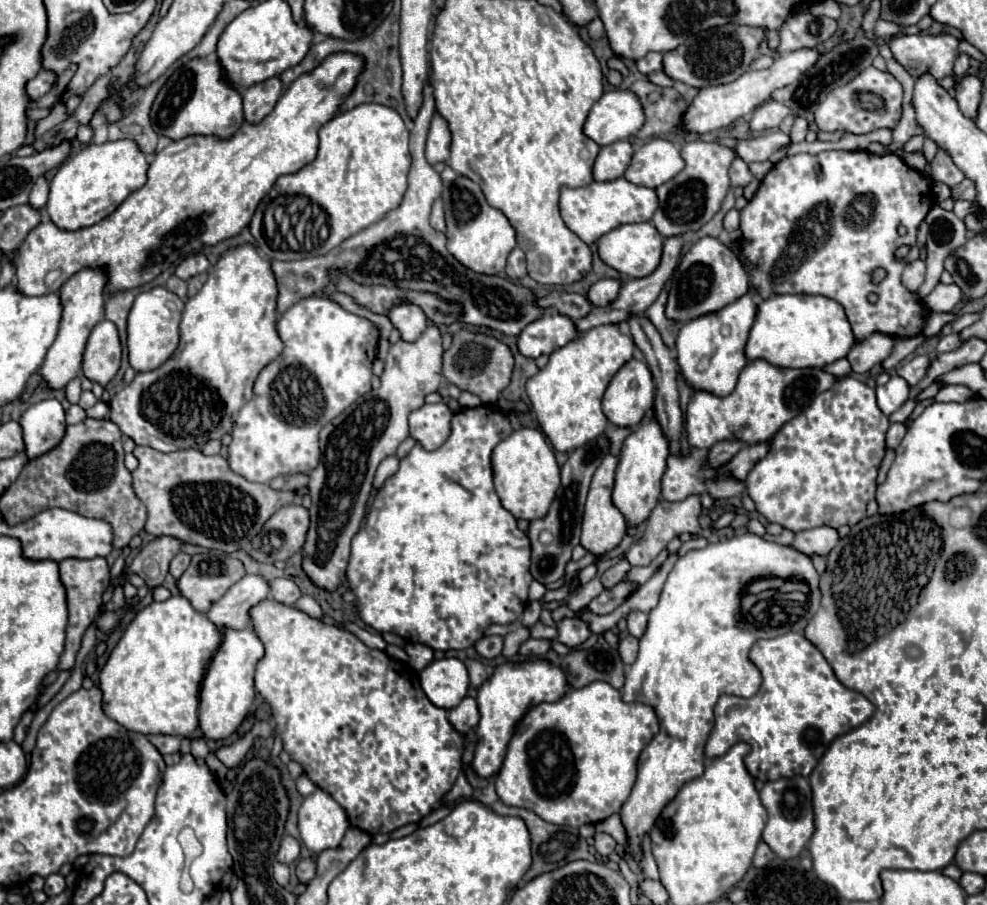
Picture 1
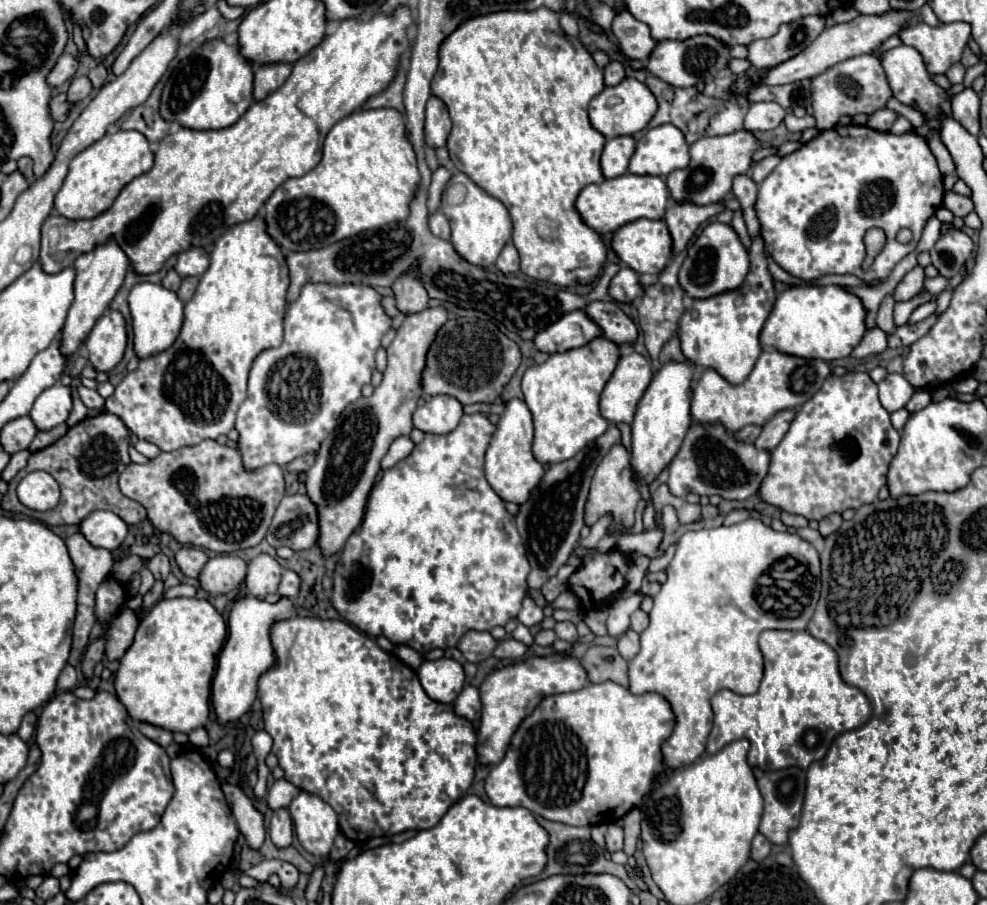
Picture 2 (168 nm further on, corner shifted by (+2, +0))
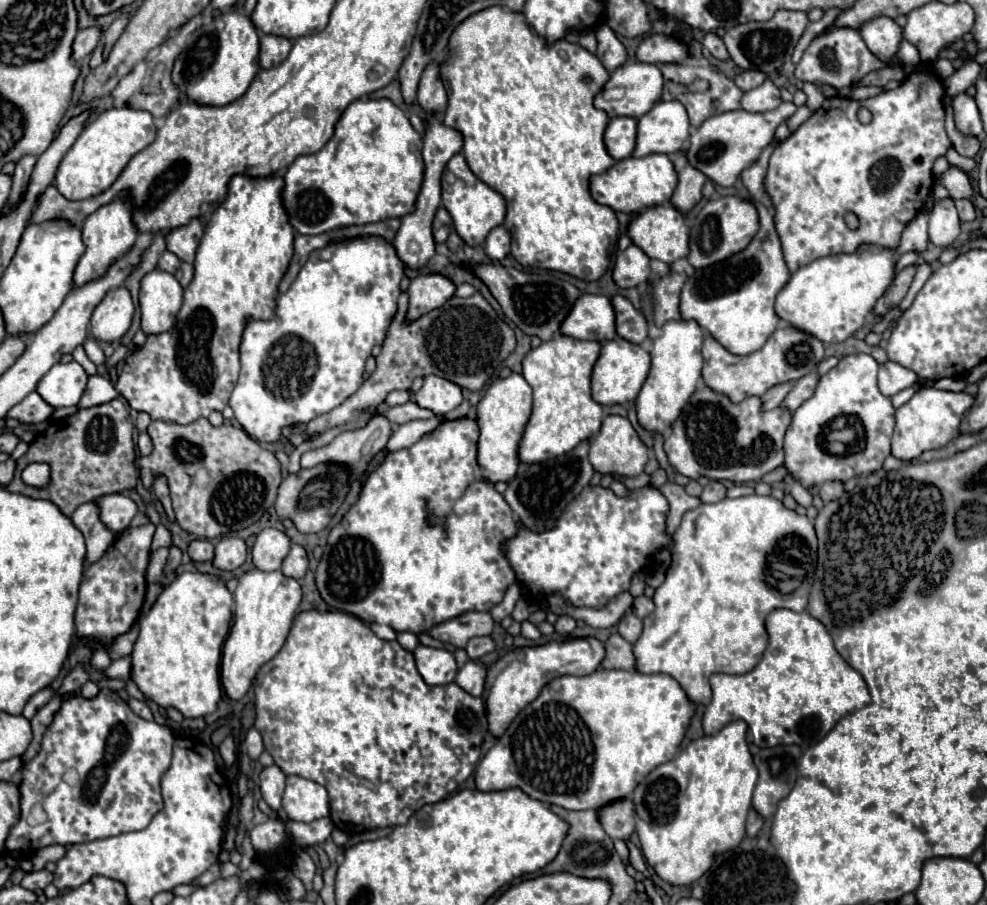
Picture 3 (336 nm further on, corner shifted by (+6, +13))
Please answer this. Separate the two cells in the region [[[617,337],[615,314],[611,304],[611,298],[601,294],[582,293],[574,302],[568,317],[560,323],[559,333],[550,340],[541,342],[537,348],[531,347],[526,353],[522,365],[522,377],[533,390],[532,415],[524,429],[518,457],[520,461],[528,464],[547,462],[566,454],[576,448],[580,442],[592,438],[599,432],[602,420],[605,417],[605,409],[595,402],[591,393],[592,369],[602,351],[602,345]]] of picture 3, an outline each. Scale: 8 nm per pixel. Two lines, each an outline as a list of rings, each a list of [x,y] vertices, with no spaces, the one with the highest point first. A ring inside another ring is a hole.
[[[582,293],[568,317],[560,323],[559,333],[570,338],[594,340],[603,345],[617,337],[611,298]]]
[[[560,333],[541,343],[537,348],[531,347],[521,363],[522,377],[533,390],[532,415],[526,424],[518,447],[520,461],[528,464],[547,462],[551,458],[570,452],[583,440],[596,435],[605,417],[605,409],[598,402],[595,402],[591,393],[592,369],[600,356],[602,345],[594,340],[570,338],[570,336],[564,336]]]

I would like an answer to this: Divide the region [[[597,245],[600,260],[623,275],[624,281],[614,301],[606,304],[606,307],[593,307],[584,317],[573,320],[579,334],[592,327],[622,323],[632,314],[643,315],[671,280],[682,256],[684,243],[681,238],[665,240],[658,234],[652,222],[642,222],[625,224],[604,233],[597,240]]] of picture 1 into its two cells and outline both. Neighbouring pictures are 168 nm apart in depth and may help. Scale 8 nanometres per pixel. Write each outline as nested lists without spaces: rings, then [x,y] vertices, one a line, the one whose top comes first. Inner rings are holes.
[[[652,222],[625,224],[604,233],[597,240],[598,255],[605,265],[618,271],[624,279],[647,277],[660,264],[664,240]]]
[[[668,238],[664,240],[661,261],[654,272],[647,275],[647,277],[624,279],[618,296],[614,301],[606,304],[606,307],[593,307],[584,317],[573,320],[576,332],[582,334],[592,329],[592,327],[605,326],[605,324],[619,324],[627,321],[632,314],[643,315],[646,312],[646,308],[650,307],[655,299],[660,296],[663,288],[667,287],[671,276],[678,266],[679,258],[682,256],[683,246],[684,243],[681,238]]]

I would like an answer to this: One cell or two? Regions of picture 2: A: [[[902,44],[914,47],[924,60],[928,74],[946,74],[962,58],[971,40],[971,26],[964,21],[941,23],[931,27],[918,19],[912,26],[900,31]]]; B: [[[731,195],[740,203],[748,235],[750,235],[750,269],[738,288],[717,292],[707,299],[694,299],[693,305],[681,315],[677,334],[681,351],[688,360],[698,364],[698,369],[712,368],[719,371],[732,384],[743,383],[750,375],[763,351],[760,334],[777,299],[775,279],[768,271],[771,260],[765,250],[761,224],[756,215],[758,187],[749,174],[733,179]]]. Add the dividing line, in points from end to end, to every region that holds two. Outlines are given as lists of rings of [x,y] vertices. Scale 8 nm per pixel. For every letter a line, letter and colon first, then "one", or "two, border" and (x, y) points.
A: one
B: one

